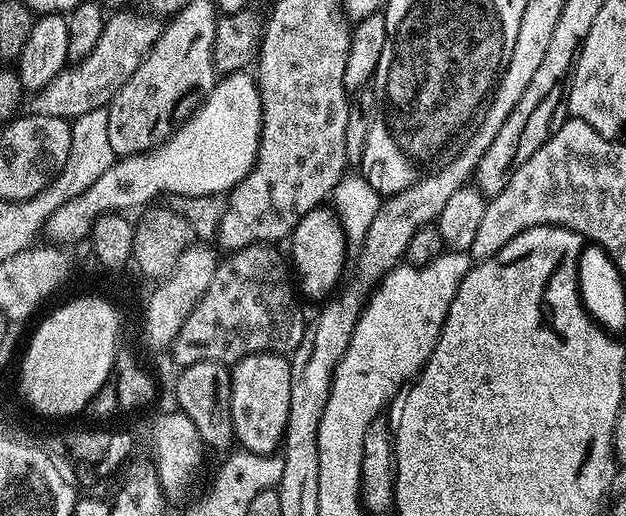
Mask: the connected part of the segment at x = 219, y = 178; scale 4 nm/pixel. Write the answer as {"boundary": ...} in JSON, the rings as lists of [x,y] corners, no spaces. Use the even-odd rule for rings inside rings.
{"boundary":[[[249,70],[237,71],[231,75],[221,76],[215,82],[214,88],[211,89],[210,95],[200,104],[197,111],[182,124],[181,127],[175,130],[174,134],[169,139],[165,139],[159,147],[153,147],[151,151],[145,151],[139,155],[124,155],[115,158],[111,162],[108,169],[104,169],[104,173],[100,173],[100,177],[96,177],[96,181],[92,181],[92,185],[88,185],[88,189],[84,189],[84,193],[80,193],[76,197],[72,197],[72,201],[68,201],[64,205],[60,205],[60,209],[56,209],[56,213],[52,213],[48,217],[44,228],[45,238],[53,241],[58,245],[67,245],[66,243],[78,243],[82,238],[89,236],[94,230],[96,221],[102,215],[111,213],[131,213],[137,212],[139,209],[145,209],[155,202],[157,195],[170,195],[169,197],[181,197],[184,195],[200,196],[200,195],[220,195],[225,196],[236,184],[244,181],[244,177],[254,167],[254,162],[258,156],[258,142],[260,141],[260,133],[262,132],[262,102],[260,101],[260,93],[258,92],[258,80]]]}

